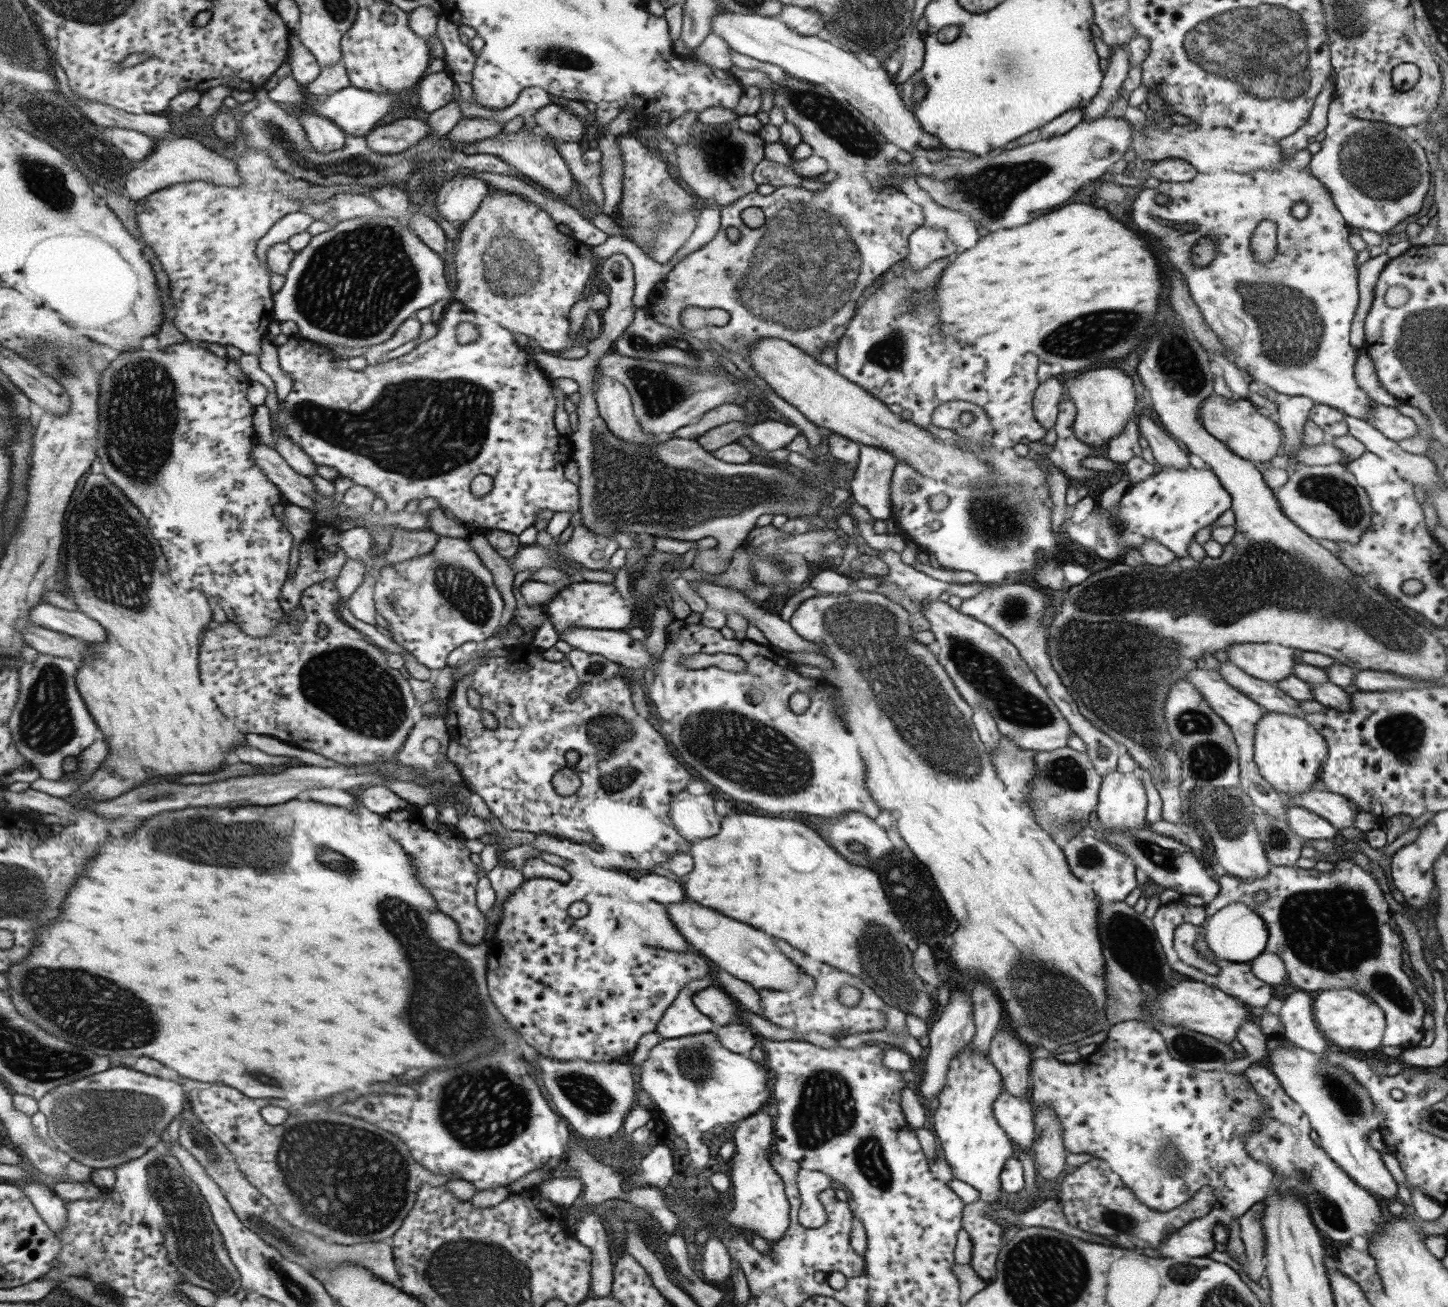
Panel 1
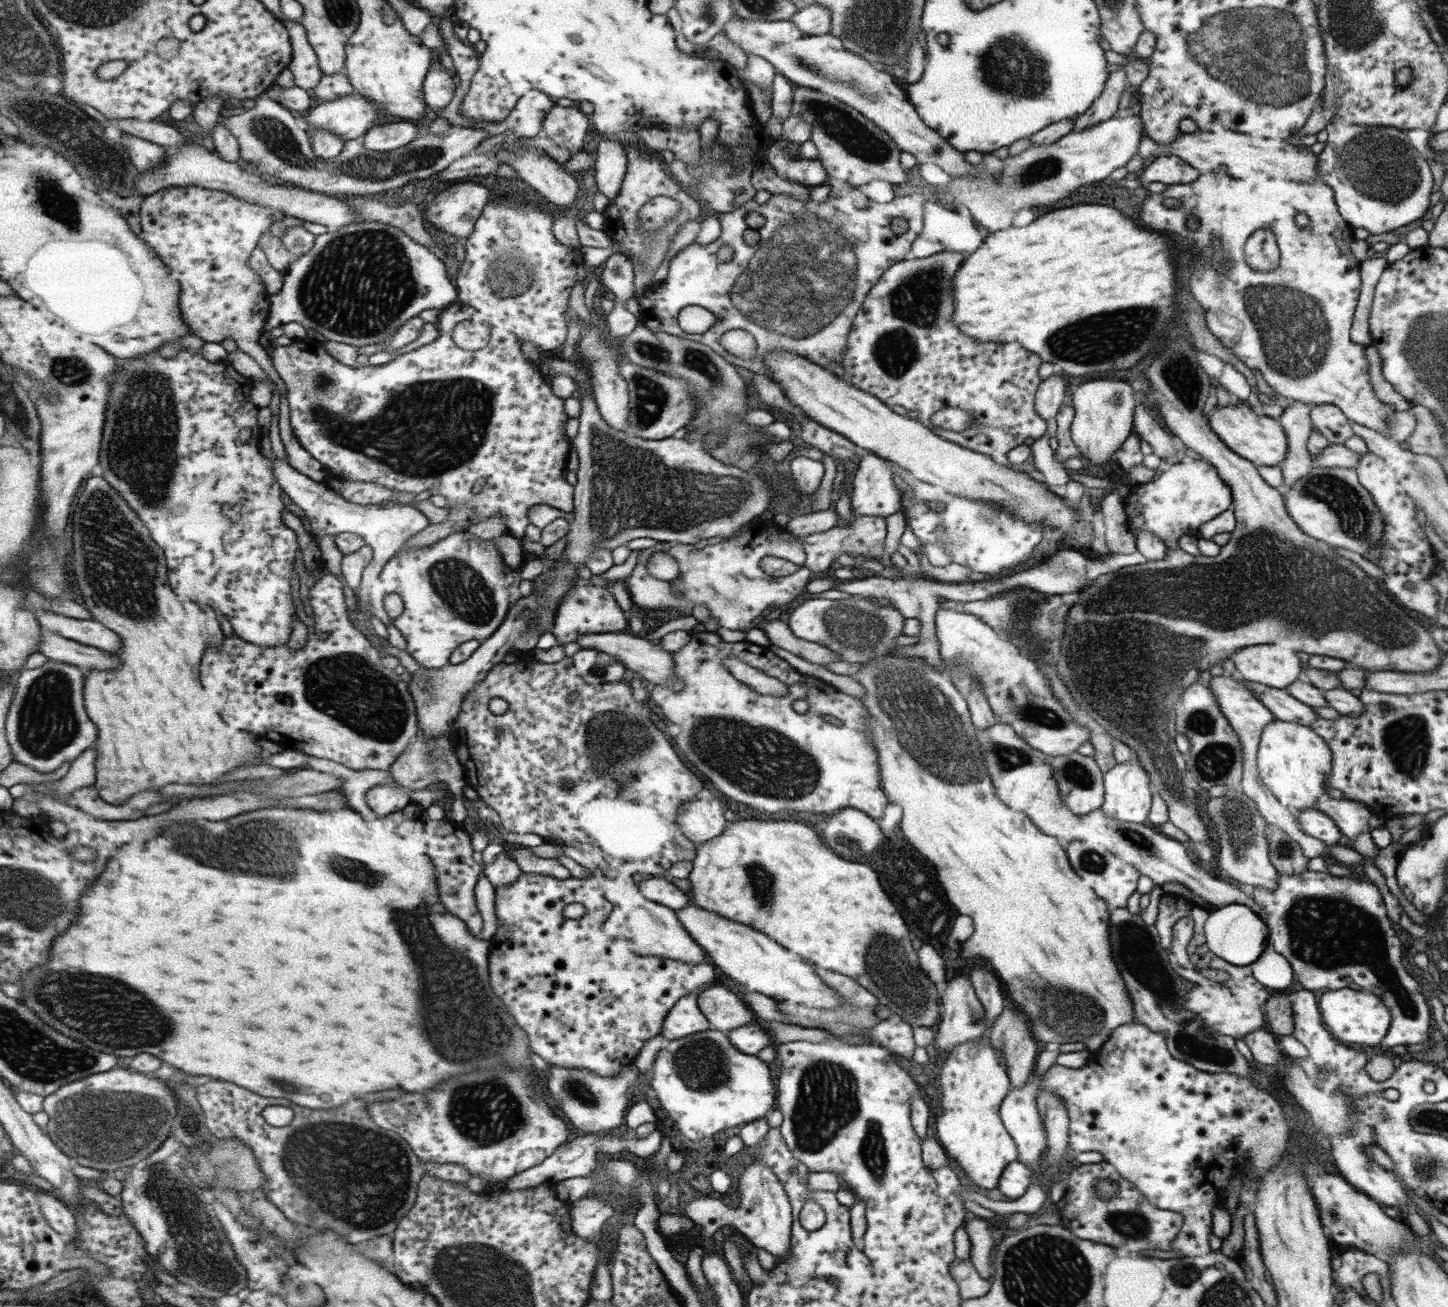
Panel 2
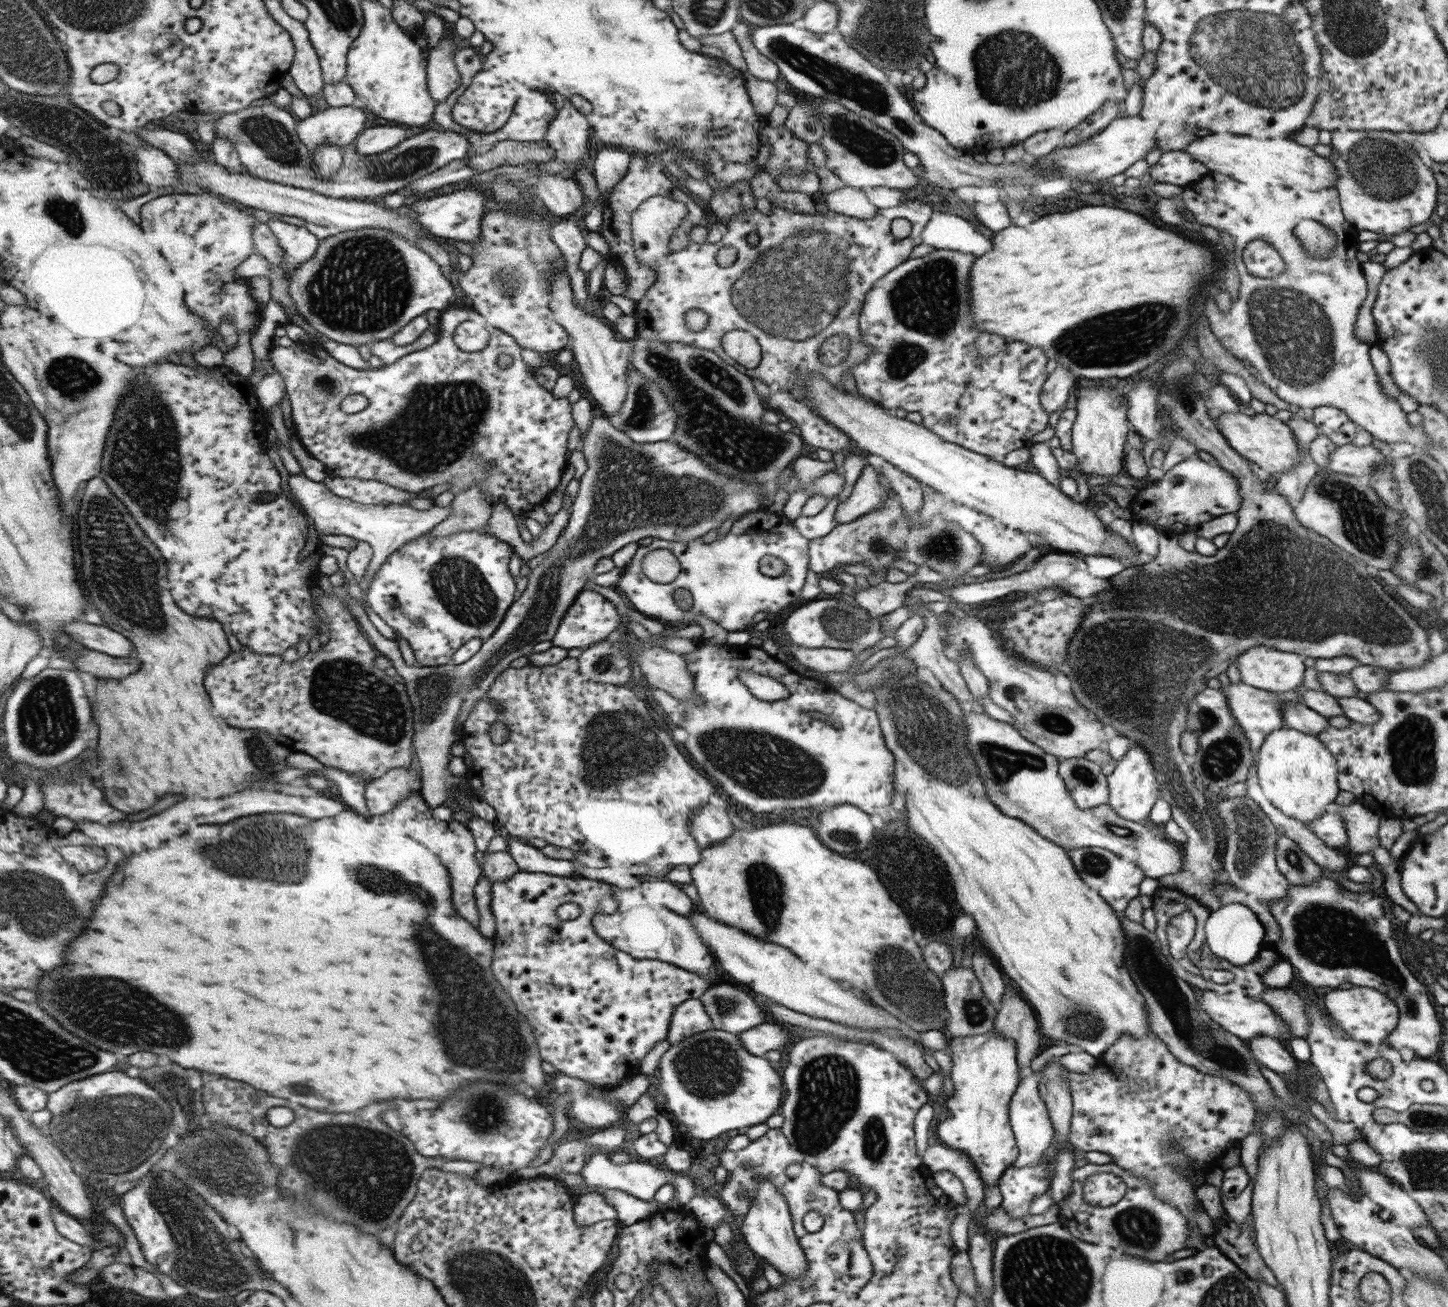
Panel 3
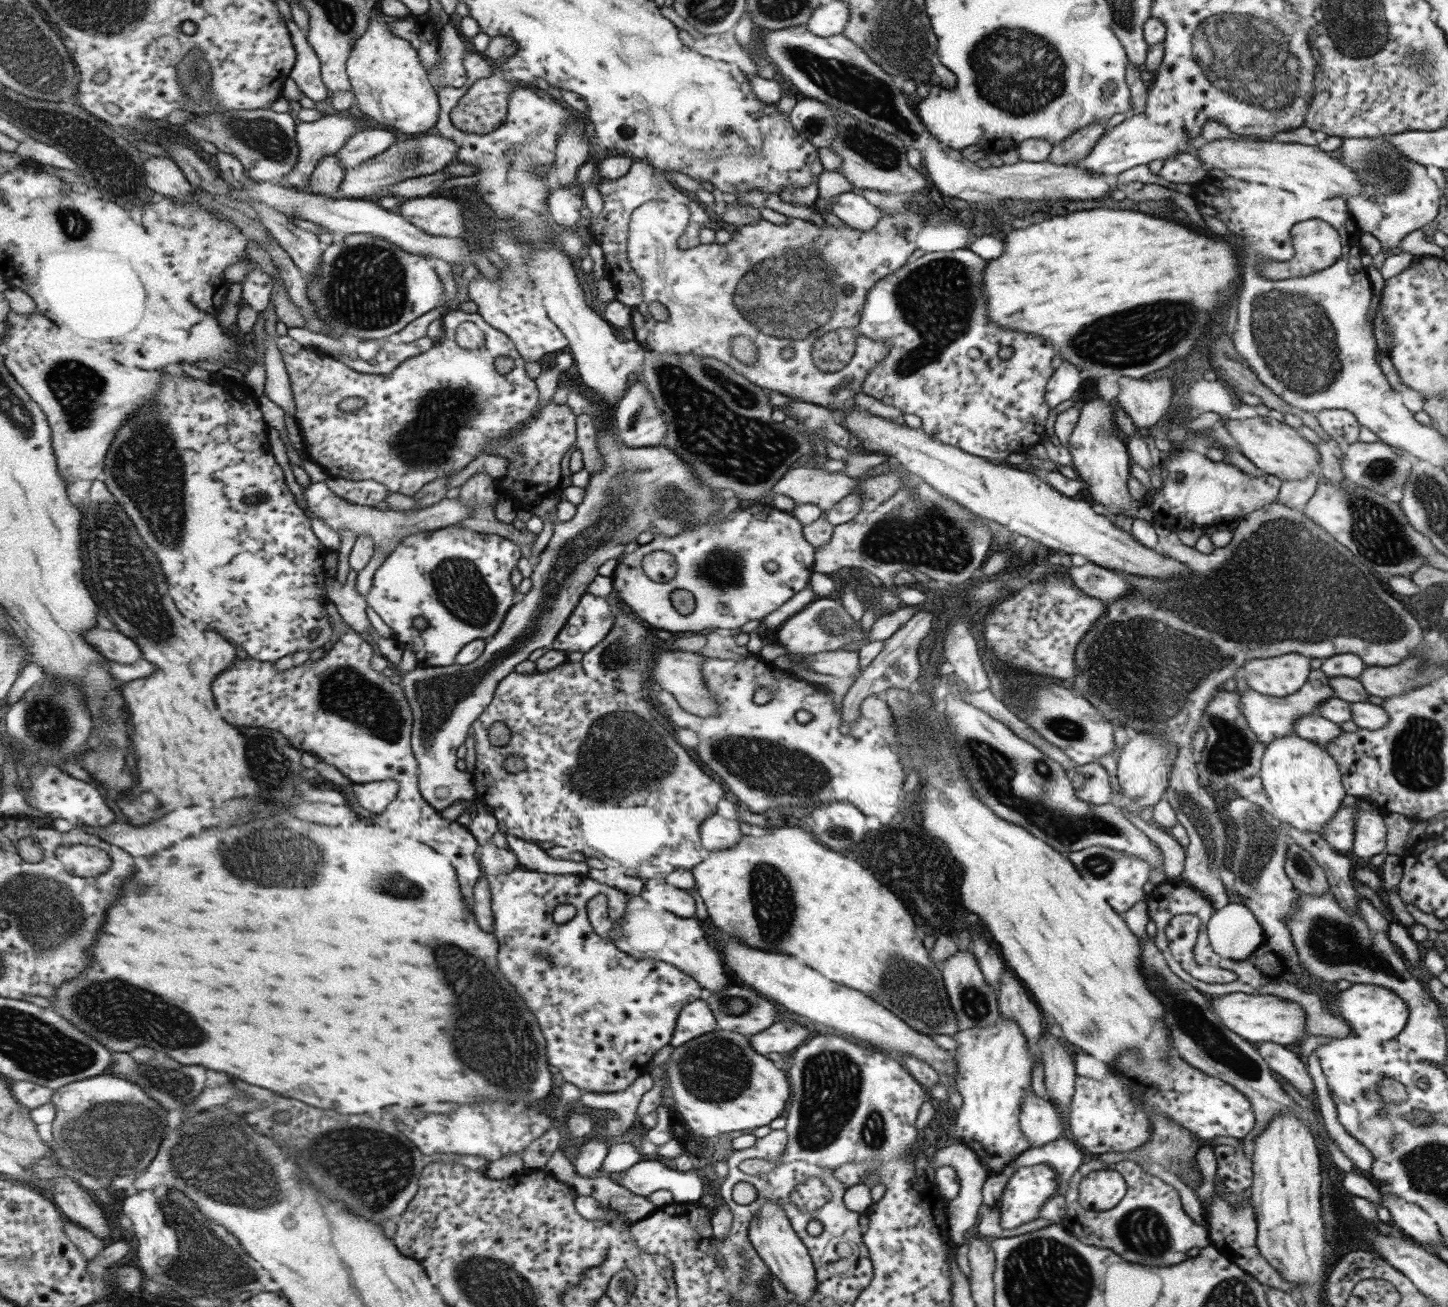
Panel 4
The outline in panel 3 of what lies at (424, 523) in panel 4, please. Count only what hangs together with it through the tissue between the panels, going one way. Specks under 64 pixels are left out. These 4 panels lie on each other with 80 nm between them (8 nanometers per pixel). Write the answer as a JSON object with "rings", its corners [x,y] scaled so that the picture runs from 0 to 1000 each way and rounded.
{"rings":[[[197,362],[197,363],[202,381],[209,392],[216,397],[219,407],[224,409],[238,409],[246,412],[247,415],[253,415],[258,419],[258,426],[253,438],[256,445],[272,422],[300,406],[302,402],[309,399],[309,396],[311,396],[313,392],[313,387],[299,386],[296,390],[291,391],[281,386],[249,386],[241,381],[232,379],[223,369],[218,369],[209,363],[200,364]]]}

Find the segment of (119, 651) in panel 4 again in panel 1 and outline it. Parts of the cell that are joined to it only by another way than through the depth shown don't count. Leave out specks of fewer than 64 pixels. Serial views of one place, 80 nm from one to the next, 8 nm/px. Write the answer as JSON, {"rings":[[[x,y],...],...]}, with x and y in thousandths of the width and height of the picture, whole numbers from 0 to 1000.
{"rings":[[[28,460],[21,467],[21,474],[25,478],[48,485],[61,493],[74,491],[74,482],[56,467],[46,467]]]}

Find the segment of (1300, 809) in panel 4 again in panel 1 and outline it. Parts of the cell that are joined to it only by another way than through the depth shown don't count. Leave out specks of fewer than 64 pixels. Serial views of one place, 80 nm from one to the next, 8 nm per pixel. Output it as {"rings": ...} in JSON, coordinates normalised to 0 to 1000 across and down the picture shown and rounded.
{"rings":[[[872,543],[872,549],[867,553],[865,578],[871,595],[882,607],[885,607],[887,612],[887,610],[891,610],[906,603],[906,599],[910,596],[912,586],[916,578],[916,572],[914,564],[907,557],[905,557],[905,555],[903,554],[900,549]]]}

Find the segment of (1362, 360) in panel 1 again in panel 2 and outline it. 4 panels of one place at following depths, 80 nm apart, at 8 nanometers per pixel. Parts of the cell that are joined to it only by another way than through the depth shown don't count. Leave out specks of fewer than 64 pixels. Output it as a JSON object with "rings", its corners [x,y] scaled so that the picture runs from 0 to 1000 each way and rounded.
{"rings":[[[947,263],[942,265],[944,276],[945,292],[949,300],[950,305],[955,309],[961,311],[963,314],[972,314],[976,310],[970,306],[961,295],[954,288],[954,275],[952,269]]]}

